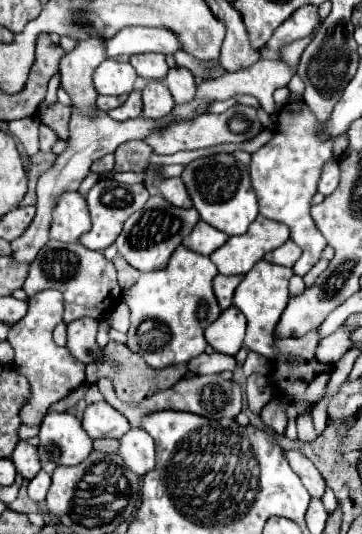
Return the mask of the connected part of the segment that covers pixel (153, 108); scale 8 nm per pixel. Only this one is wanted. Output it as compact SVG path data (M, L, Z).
M153 80L143 88L143 116L151 120L165 118L173 110L175 102L169 88L161 80Z

